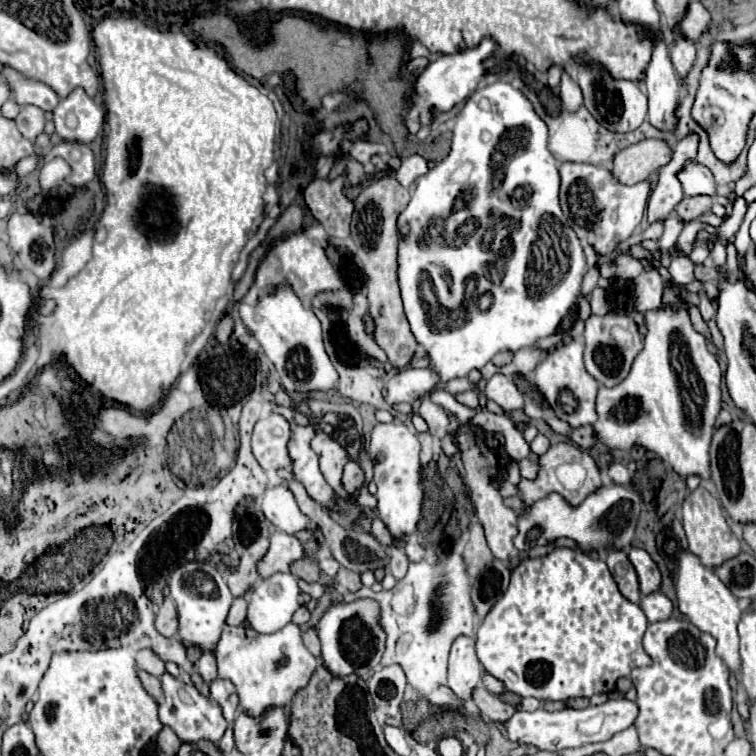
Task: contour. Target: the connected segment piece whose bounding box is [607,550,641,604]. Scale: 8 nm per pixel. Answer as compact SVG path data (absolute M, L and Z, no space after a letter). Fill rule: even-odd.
M621 550L619 552L607 552L607 566L609 566L623 598L637 604L641 600L641 592L639 592L637 574L631 568L631 562L627 560L627 554L621 552Z

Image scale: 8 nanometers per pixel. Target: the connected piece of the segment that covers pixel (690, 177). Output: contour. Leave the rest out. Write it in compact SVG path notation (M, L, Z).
M687 160L677 172L685 196L717 196L717 182L711 170L697 160Z

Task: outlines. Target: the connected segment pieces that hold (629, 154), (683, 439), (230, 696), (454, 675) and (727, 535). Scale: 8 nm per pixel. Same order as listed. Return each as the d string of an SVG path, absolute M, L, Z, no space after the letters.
M641 140L619 150L613 158L613 178L621 184L635 184L649 178L671 160L671 148L661 140Z
M671 282L663 290L663 310L647 310L645 316L645 348L633 362L629 376L613 386L613 388L599 388L597 394L597 414L599 420L593 424L599 442L607 444L611 450L631 450L631 446L643 446L645 450L655 452L661 460L665 460L681 478L699 476L701 480L711 478L711 464L709 464L709 448L711 438L715 432L715 420L721 412L721 366L717 356L709 352L707 340L699 334L689 318L689 302L681 300L683 286Z
M217 678L217 680L211 682L211 698L221 706L223 716L229 722L233 722L235 720L235 714L239 710L239 696L237 696L235 686L229 680Z
M461 636L459 640L455 640L449 654L447 686L455 692L455 696L461 702L469 702L481 678L483 678L483 666L475 656L475 638Z
M699 486L697 490L693 490L685 498L683 512L681 512L681 522L683 522L685 540L687 540L689 550L701 560L701 564L705 568L715 570L723 562L727 562L727 560L741 554L741 542L735 538L733 530L729 528L729 524L725 520L725 514L723 514L721 502L717 498L713 498L711 492L705 486Z

